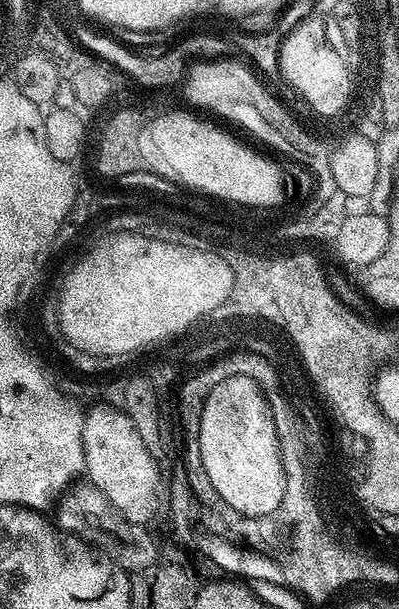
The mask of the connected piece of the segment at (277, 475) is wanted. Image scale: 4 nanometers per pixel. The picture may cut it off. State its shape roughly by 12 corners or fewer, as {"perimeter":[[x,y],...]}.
{"perimeter":[[227,375],[200,418],[216,494],[267,516],[286,493],[274,412]]}

